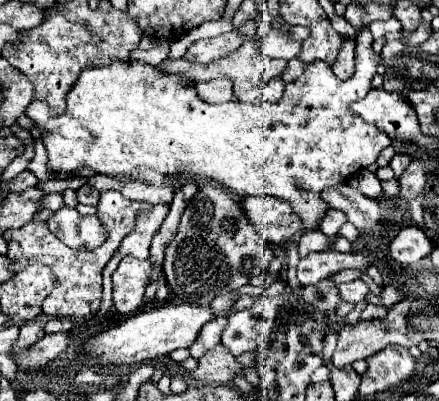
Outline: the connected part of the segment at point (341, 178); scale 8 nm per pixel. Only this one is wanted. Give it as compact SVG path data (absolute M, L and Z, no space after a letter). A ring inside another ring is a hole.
M364 28L360 34L360 38L356 40L356 74L350 78L350 80L338 80L332 72L332 68L328 68L328 64L308 64L306 72L296 80L296 82L290 82L286 84L286 92L284 96L280 98L280 102L276 104L248 104L248 102L228 102L228 104L204 104L198 96L196 96L196 90L192 88L192 84L184 84L184 80L176 80L176 76L160 76L160 72L156 72L154 66L148 66L148 64L142 64L142 62L112 62L108 66L92 66L92 68L86 68L82 70L80 78L76 80L76 84L70 88L70 92L66 94L66 110L64 114L60 116L52 116L50 114L50 106L44 102L44 100L32 100L26 108L26 116L36 124L36 128L42 130L42 142L48 150L48 168L56 174L58 180L66 180L70 176L74 176L76 170L80 168L92 168L100 174L114 174L114 176L128 176L128 174L134 174L134 170L138 166L148 166L152 170L158 170L158 172L164 172L166 176L174 176L174 174L180 174L180 172L186 172L188 176L196 178L196 180L214 180L222 186L226 186L228 190L232 190L234 194L240 194L240 196L276 196L276 198L284 198L292 204L292 208L298 212L298 216L302 218L302 232L306 230L316 230L320 228L320 222L324 218L324 212L328 210L328 206L320 200L320 192L328 186L338 186L338 184L344 184L348 180L350 174L354 172L360 172L364 168L368 168L370 164L376 162L378 154L390 146L390 138L386 132L382 132L376 124L370 124L366 120L362 120L358 114L352 112L350 104L352 102L358 102L358 100L364 100L364 96L372 90L370 86L370 78L374 76L376 72L376 64L380 64L380 56L374 54L372 50L372 34L368 32L368 28ZM296 180L304 186L304 190L298 190L296 188Z

